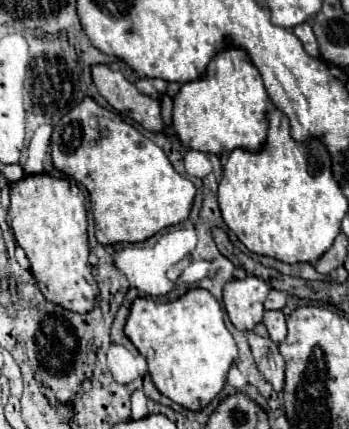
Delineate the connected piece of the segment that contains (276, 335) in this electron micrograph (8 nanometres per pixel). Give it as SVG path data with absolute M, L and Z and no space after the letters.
M266 311L264 313L264 325L268 329L268 335L274 343L282 343L286 337L286 319L282 311Z

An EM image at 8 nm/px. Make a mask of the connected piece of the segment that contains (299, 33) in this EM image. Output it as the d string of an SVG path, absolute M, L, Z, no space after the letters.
M302 23L302 25L294 27L292 31L294 31L294 35L302 41L306 53L310 53L312 57L318 57L318 45L316 45L316 37L314 37L314 33L312 33L310 23Z

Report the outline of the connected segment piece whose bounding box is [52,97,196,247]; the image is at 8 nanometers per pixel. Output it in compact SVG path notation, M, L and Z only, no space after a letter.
M90 97L78 103L54 127L52 163L60 173L72 177L88 189L90 211L96 221L96 239L104 247L116 243L142 243L154 233L186 221L196 195L196 187L192 185L192 181L174 171L168 157L154 141L144 137L132 125L124 123L116 113L98 107Z

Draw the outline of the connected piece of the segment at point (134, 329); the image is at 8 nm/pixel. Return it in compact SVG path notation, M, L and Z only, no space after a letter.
M190 289L186 295L178 297L176 301L158 301L150 297L138 297L132 303L130 317L124 327L126 337L134 343L134 347L144 355L150 367L150 377L156 389L172 399L174 403L182 405L190 411L202 411L226 385L226 377L230 367L238 359L238 347L232 333L224 325L224 315L218 301L206 289Z

